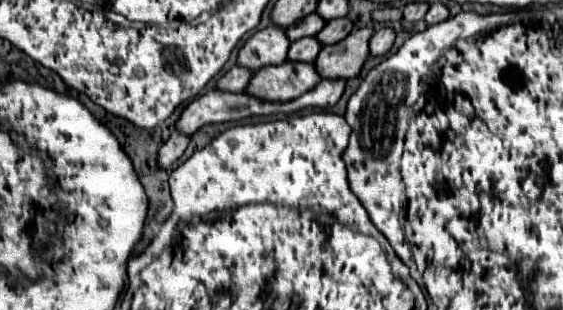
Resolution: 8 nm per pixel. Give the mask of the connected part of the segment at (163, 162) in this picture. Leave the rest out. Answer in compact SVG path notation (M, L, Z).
M173 132L171 138L169 138L169 140L159 148L159 152L157 152L157 166L159 166L159 168L169 168L169 166L173 166L173 164L183 156L187 144L189 144L187 138L183 138L181 134Z

